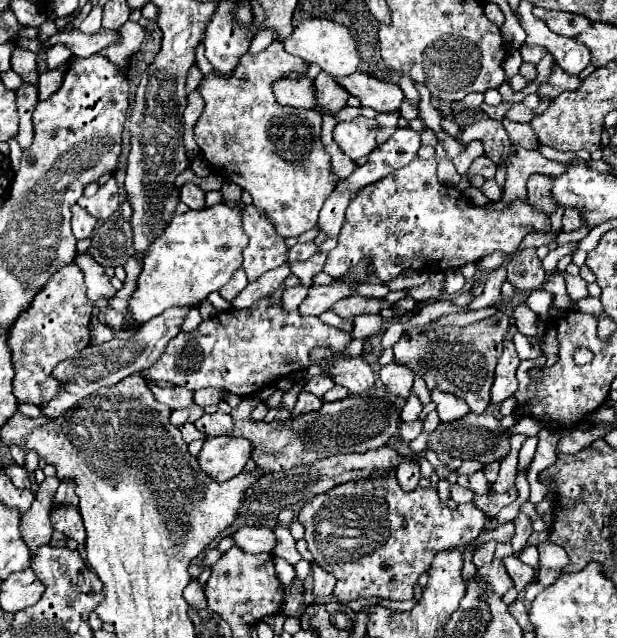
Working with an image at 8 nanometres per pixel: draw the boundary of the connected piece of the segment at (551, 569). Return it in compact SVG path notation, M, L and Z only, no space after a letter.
M544 541L538 545L538 553L540 553L540 577L536 583L530 583L524 589L524 597L526 601L534 601L536 595L540 591L544 591L552 581L558 579L558 571L562 571L560 567L566 567L566 551L558 545L552 545L552 541Z

